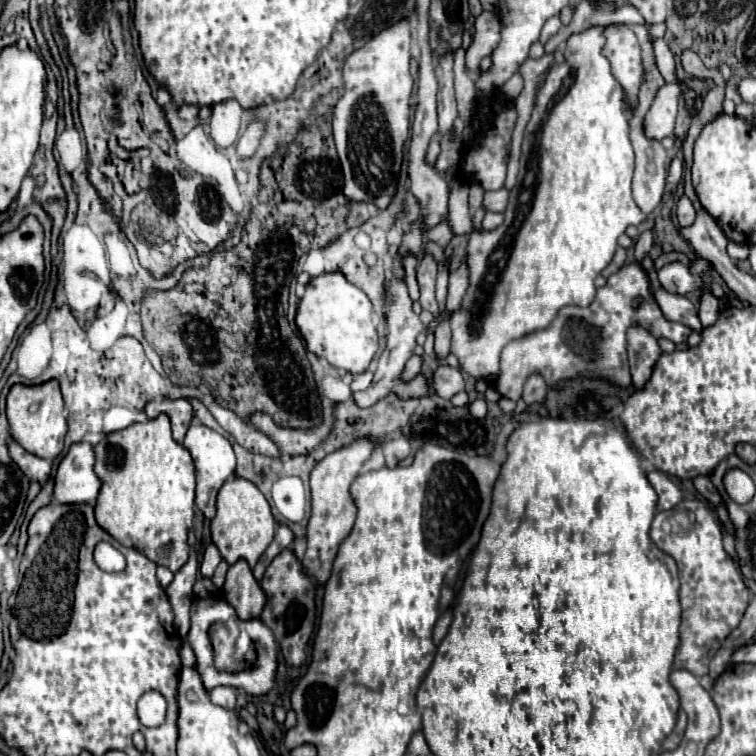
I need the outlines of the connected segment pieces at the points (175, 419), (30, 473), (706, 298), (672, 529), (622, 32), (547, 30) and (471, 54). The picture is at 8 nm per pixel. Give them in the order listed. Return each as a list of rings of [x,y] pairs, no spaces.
[[[178,398],[178,400],[154,400],[148,402],[144,412],[148,414],[148,418],[156,418],[158,414],[168,414],[170,422],[172,422],[172,432],[174,432],[174,440],[180,444],[184,440],[184,434],[194,418],[192,412],[192,404],[186,398]]]
[[[10,440],[10,458],[18,464],[18,468],[34,482],[38,484],[46,484],[50,480],[50,472],[52,472],[52,462],[38,458],[30,452],[26,452],[18,442]]]
[[[704,288],[700,296],[700,322],[704,326],[710,326],[714,324],[716,316],[718,316],[718,298],[712,294],[710,288]]]
[[[682,500],[678,508],[658,512],[650,538],[676,560],[680,570],[682,624],[674,668],[686,668],[700,678],[708,674],[708,664],[726,636],[740,624],[750,602],[750,592],[734,560],[726,554],[722,530],[704,500]]]
[[[626,24],[606,28],[606,38],[604,52],[612,64],[612,72],[626,88],[630,100],[636,104],[638,80],[642,80],[642,56],[638,52],[638,40],[634,40],[634,32]]]
[[[558,16],[550,18],[550,20],[544,24],[544,28],[542,28],[540,42],[542,42],[542,44],[546,44],[546,42],[548,42],[548,38],[552,38],[552,36],[560,30],[560,26],[562,26],[562,22],[560,22],[560,18],[558,18]]]
[[[482,12],[474,24],[472,44],[466,52],[466,70],[476,72],[484,56],[490,56],[500,40],[500,24],[494,12]]]

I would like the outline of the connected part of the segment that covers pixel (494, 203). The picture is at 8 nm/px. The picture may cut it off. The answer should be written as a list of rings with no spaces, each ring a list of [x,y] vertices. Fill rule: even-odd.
[[[502,188],[497,191],[486,191],[483,197],[483,206],[486,211],[504,212],[508,204],[509,191]]]

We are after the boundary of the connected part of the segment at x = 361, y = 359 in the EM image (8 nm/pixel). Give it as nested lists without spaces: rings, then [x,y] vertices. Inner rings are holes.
[[[338,272],[310,280],[296,312],[296,326],[310,352],[350,374],[366,372],[378,350],[378,334],[372,324],[372,304],[368,296]]]

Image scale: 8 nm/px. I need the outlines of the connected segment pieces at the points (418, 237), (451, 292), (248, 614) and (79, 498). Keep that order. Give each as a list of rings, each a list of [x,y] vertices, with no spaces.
[[[416,220],[412,222],[410,230],[404,234],[402,238],[402,244],[400,244],[400,258],[406,254],[406,252],[412,252],[416,256],[422,254],[422,238],[424,238],[424,228],[422,228],[422,222]]]
[[[466,260],[458,266],[458,270],[450,272],[450,280],[448,280],[448,298],[446,298],[446,310],[450,314],[458,312],[462,306],[462,298],[466,294],[470,286],[470,270]]]
[[[238,560],[236,564],[232,564],[226,578],[228,578],[226,600],[236,610],[238,618],[240,620],[258,618],[266,604],[266,594],[260,588],[260,584],[256,582],[248,562]]]
[[[76,442],[62,458],[54,478],[54,498],[62,504],[94,504],[102,480],[94,472],[94,446]]]

